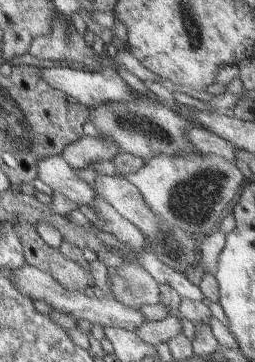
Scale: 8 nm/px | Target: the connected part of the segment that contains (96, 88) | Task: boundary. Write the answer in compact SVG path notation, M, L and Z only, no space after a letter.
M46 65L40 66L37 73L50 87L64 91L87 107L105 102L127 102L131 93L136 92L114 68L88 72Z

